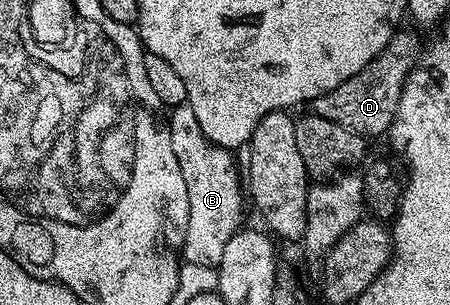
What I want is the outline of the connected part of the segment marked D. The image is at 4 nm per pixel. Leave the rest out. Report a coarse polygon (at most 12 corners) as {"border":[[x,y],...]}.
{"border":[[412,32],[311,111],[365,138],[385,135],[422,55]]}

